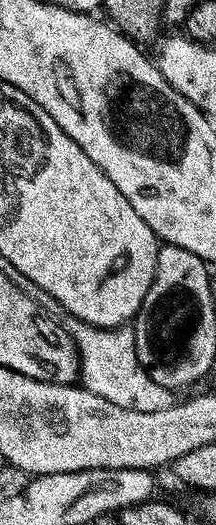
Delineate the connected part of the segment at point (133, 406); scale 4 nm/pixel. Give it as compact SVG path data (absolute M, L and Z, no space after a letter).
M79 324L76 344L80 362L80 381L85 389L132 411L164 411L176 403L173 392L160 383L152 383L146 368L136 359L134 330L130 327L117 329L98 329L95 325Z

